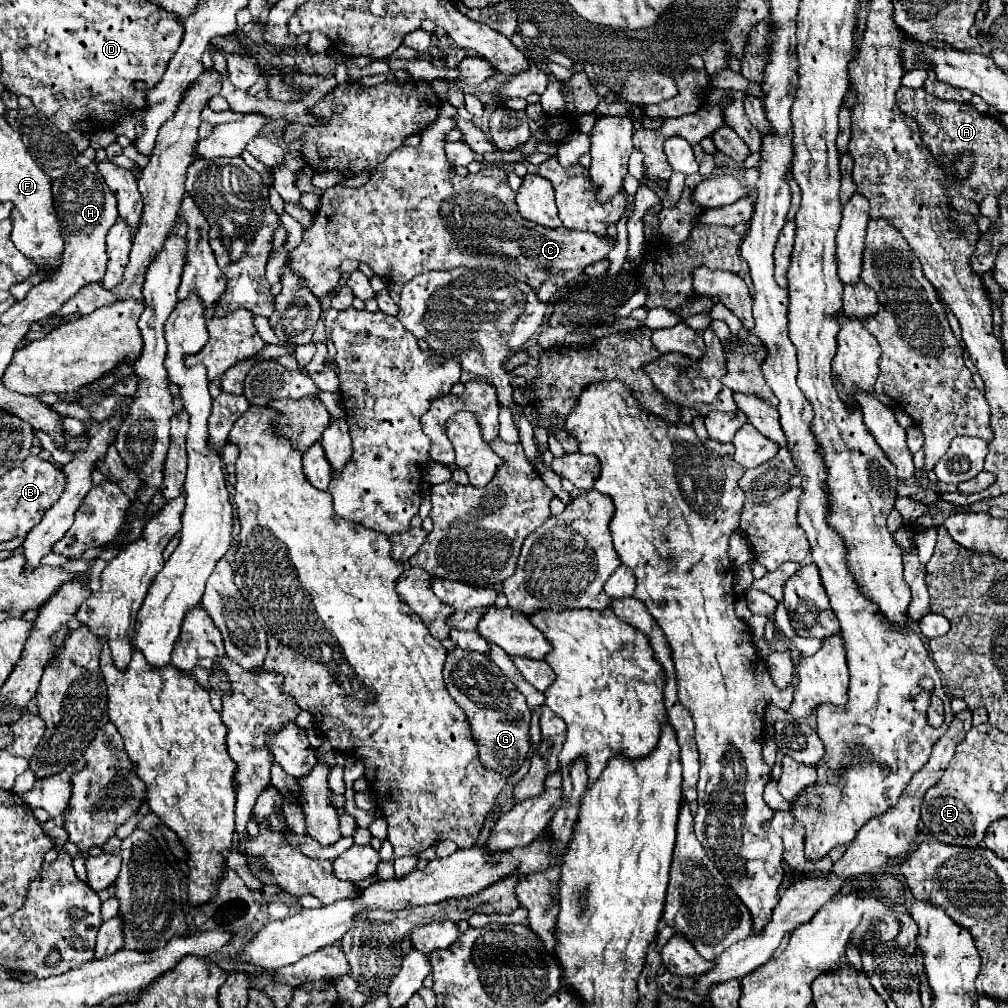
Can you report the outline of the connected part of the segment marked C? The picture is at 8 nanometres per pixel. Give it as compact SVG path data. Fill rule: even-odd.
M438 117L420 133L422 141L418 147L404 145L404 149L396 149L396 153L388 155L384 165L376 169L366 185L358 189L334 185L324 191L322 205L316 211L312 227L304 231L304 241L290 255L292 269L306 277L308 287L318 299L324 299L338 285L340 263L344 259L356 259L368 263L374 275L398 287L404 287L412 277L426 271L448 271L454 267L494 269L530 285L542 303L550 303L550 299L568 281L582 275L588 265L606 259L614 249L616 237L600 237L596 233L564 227L550 229L520 217L514 201L516 193L508 187L508 179L502 169L484 167L476 175L456 175L444 155L444 137L456 127L456 121L452 119L454 117Z

